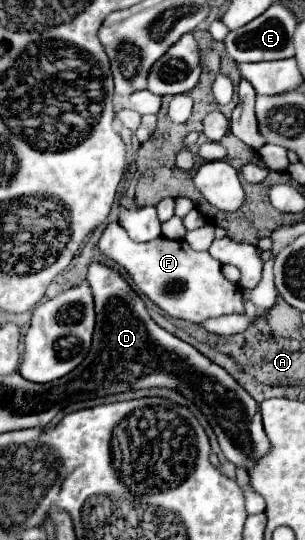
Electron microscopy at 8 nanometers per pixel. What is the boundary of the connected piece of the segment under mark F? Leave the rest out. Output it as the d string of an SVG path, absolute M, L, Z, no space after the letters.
M110 222L100 238L100 250L126 268L136 288L174 318L200 324L208 318L244 314L240 286L224 278L222 264L218 260L214 260L208 252L192 250L186 240L170 240L160 236L156 240L138 244L118 222Z

